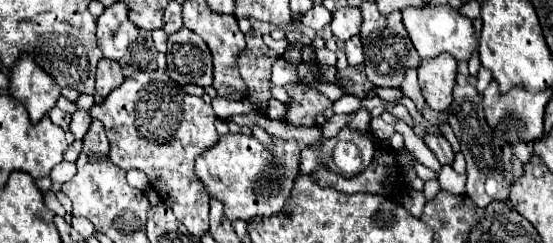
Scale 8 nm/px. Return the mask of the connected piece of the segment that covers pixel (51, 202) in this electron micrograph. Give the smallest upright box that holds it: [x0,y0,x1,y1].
[44,191,66,217]

